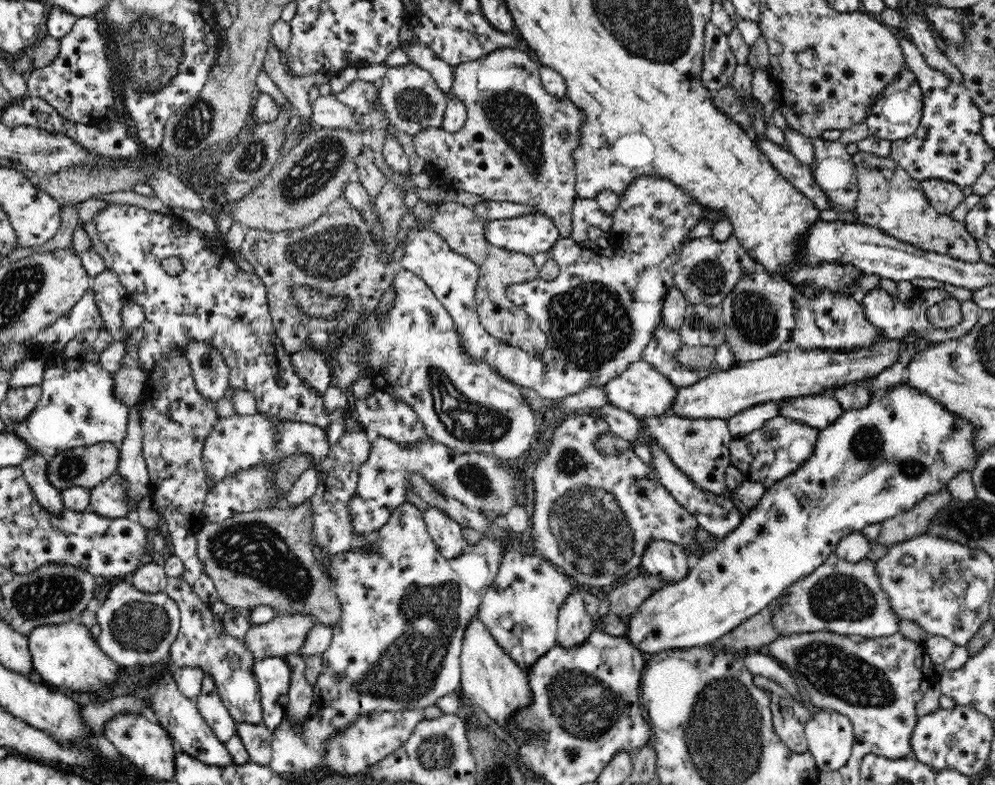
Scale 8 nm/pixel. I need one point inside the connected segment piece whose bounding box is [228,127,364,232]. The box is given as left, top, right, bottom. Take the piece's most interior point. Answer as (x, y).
(301, 186)

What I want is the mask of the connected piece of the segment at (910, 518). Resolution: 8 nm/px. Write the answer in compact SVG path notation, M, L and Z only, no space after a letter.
M940 490L936 494L928 494L911 509L883 520L880 534L873 542L891 547L894 544L910 540L912 537L929 534L927 528L932 517L936 516L936 513L950 504L952 500L952 495L946 490Z

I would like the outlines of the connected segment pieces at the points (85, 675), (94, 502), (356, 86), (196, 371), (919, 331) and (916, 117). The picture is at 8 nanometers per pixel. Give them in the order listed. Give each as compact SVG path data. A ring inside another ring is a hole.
M68 621L33 628L27 634L27 641L37 677L49 686L94 694L96 690L104 690L104 686L108 688L120 676L121 666L101 651L89 627L81 622Z
M115 472L89 492L88 508L106 518L124 518L135 514L136 505L127 496L127 483Z
M356 79L342 90L339 97L356 116L367 119L376 98L379 97L379 90L377 84Z
M190 339L184 353L190 361L198 393L214 402L224 397L224 392L228 388L230 369L224 357L216 351L216 347L210 345L208 341Z
M882 287L874 288L872 292L860 296L860 301L864 305L864 314L868 320L872 321L874 327L881 330L884 339L903 339L908 333L916 334L916 337L930 343L939 343L953 338L960 338L967 334L977 323L979 317L979 306L972 300L959 302L961 304L962 322L952 326L952 328L938 328L934 326L928 318L928 308L940 302L948 293L943 289L916 290L910 302L902 302L899 296L888 295Z
M906 66L903 72L900 72L900 75L897 75L896 79L884 89L883 94L874 100L865 120L871 134L889 140L891 143L913 136L921 121L922 99L920 85L914 73Z

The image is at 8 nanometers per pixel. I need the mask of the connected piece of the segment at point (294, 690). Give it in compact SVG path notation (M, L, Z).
M288 653L283 659L291 670L291 679L286 705L286 719L297 727L301 725L313 705L314 688L306 681L306 661L298 653Z

